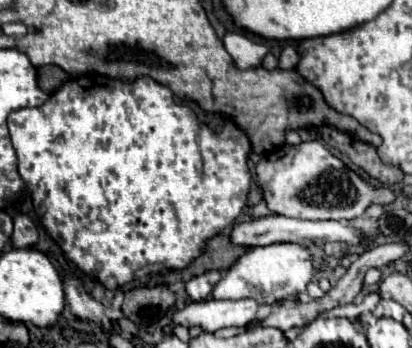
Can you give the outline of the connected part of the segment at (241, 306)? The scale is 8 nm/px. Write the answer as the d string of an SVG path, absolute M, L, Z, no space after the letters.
M252 298L244 300L204 300L190 302L186 308L172 314L174 326L202 326L206 332L216 332L230 326L246 326L258 310L258 302Z

